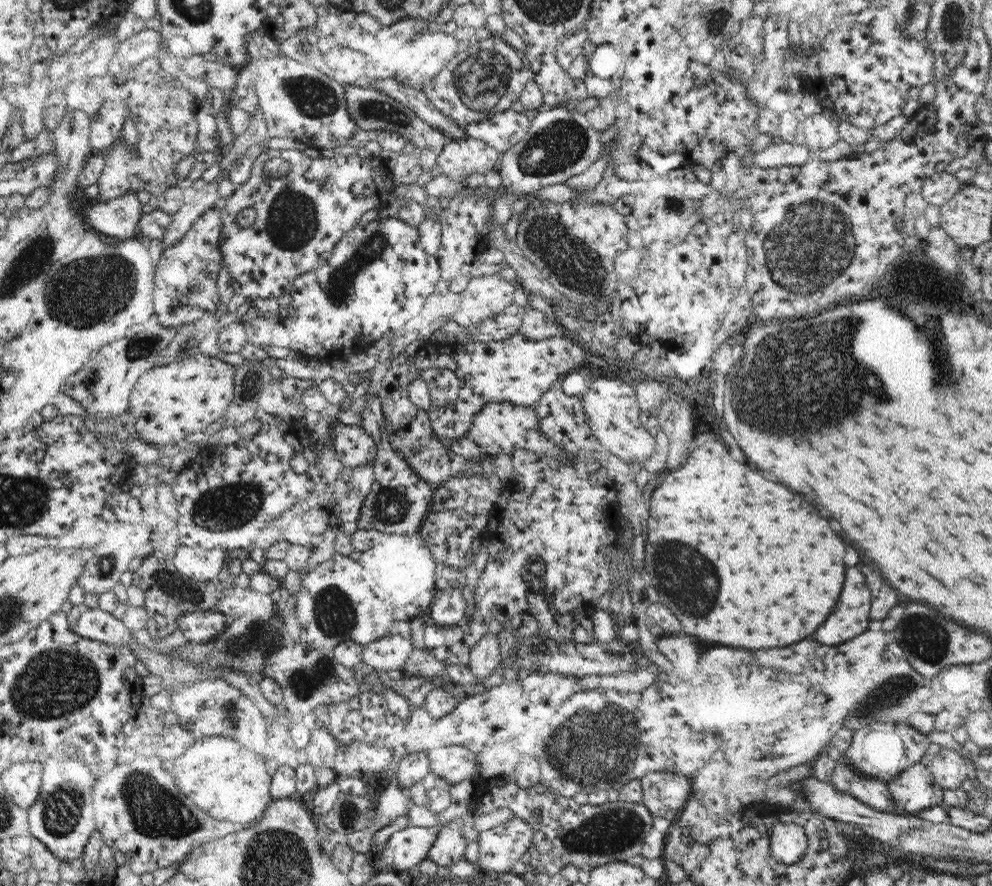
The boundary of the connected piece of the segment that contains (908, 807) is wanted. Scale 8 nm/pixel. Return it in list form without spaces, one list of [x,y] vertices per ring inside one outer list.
[[[932,741],[921,761],[885,782],[883,798],[887,798],[901,814],[917,814],[930,805],[942,804],[941,787],[930,780],[928,764],[941,746]]]

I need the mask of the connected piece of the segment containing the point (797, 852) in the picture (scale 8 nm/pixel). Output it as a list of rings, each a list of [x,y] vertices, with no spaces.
[[[793,820],[783,821],[772,828],[774,853],[781,862],[796,863],[807,848],[809,833],[807,829],[796,828]]]

